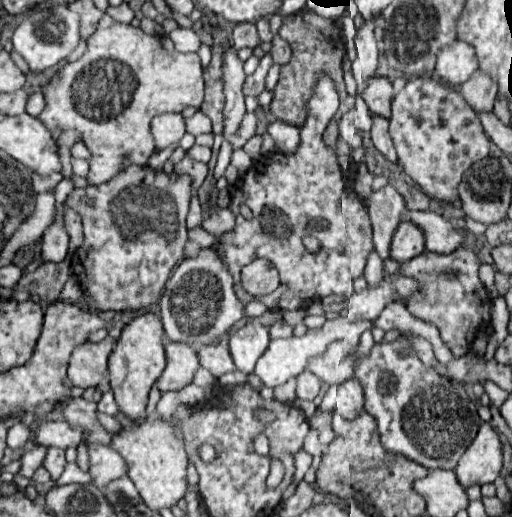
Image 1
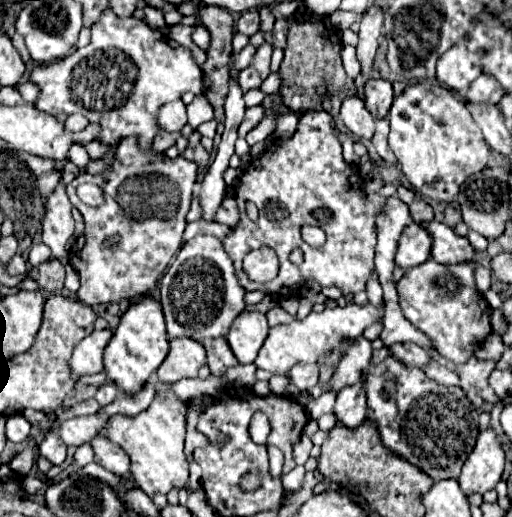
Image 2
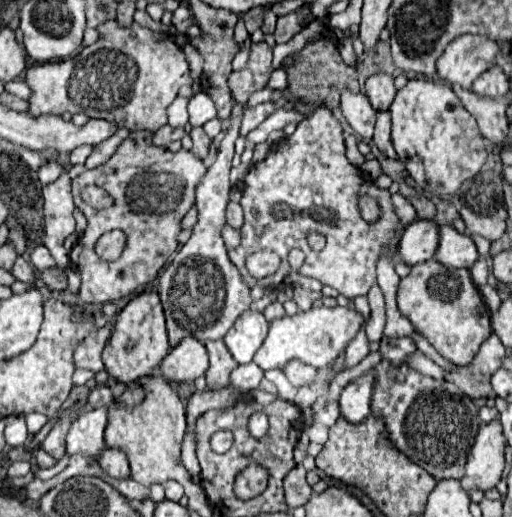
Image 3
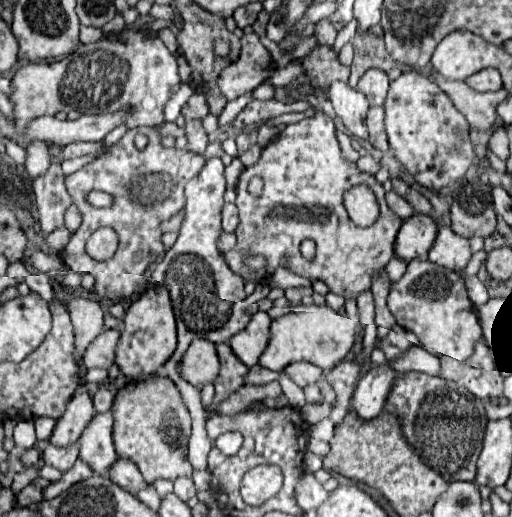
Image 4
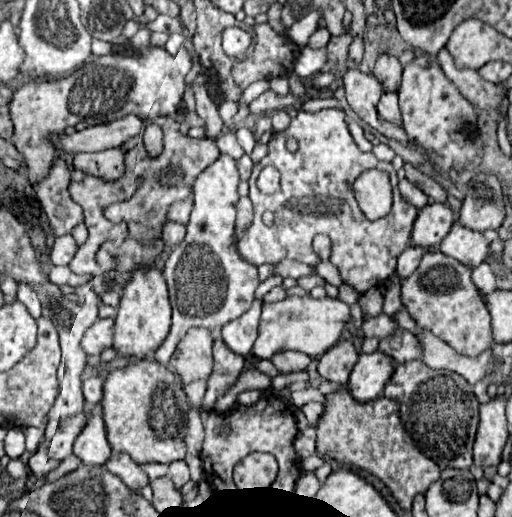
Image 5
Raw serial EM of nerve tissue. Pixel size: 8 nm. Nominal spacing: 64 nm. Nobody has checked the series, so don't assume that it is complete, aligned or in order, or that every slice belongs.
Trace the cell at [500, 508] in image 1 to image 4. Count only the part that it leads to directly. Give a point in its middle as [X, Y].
[501, 509]

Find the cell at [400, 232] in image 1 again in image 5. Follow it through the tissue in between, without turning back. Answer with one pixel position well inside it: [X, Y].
[435, 222]

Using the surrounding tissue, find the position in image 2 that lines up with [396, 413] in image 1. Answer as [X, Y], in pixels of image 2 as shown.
[396, 423]

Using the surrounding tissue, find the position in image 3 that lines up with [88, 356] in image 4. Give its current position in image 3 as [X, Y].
[79, 355]

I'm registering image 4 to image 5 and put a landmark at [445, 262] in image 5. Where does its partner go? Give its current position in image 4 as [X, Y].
[433, 272]

